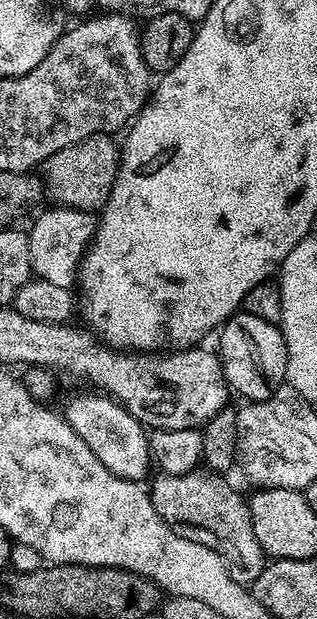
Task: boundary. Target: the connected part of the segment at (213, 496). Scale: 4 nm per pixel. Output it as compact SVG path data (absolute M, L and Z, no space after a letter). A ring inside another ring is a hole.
M200 467L185 475L176 477L159 475L156 478L156 481L152 480L149 485L151 502L169 528L177 531L177 535L181 535L185 539L193 539L193 543L201 543L205 547L217 551L217 555L221 555L221 559L227 561L227 565L231 569L231 577L239 584L250 586L251 582L258 579L263 569L267 568L269 561L261 543L257 541L257 535L254 534L253 519L248 502L226 481L228 479L226 476L212 473L206 467Z

